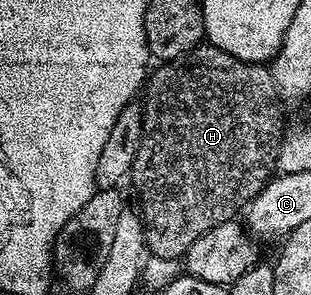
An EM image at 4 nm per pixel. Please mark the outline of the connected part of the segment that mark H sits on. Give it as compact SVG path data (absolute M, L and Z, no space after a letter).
M200 44L195 46L188 54L183 54L180 58L175 58L172 62L165 62L156 65L153 73L145 83L145 95L147 99L142 99L143 109L143 135L141 136L140 148L137 151L136 159L133 160L129 182L135 185L135 190L139 193L138 205L141 207L141 217L143 227L147 229L147 248L154 257L182 259L188 248L195 240L204 236L211 228L216 228L222 222L227 222L236 217L256 198L267 185L275 170L275 158L279 154L279 146L283 143L285 129L283 130L283 106L281 95L270 69L266 65L257 62L246 62L221 48L210 44Z

